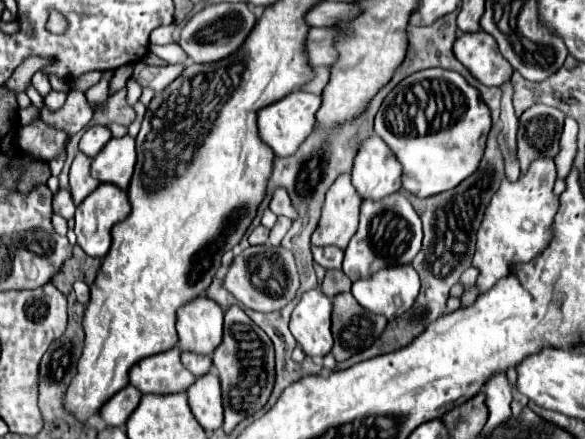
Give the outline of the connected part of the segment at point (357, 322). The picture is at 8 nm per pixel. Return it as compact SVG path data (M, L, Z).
M341 294L333 298L333 338L335 338L335 346L331 350L331 354L335 356L337 362L351 358L353 354L369 348L383 332L383 328L387 326L385 316L381 314L373 314L369 310L365 310L361 304L357 304L357 300L351 294Z

